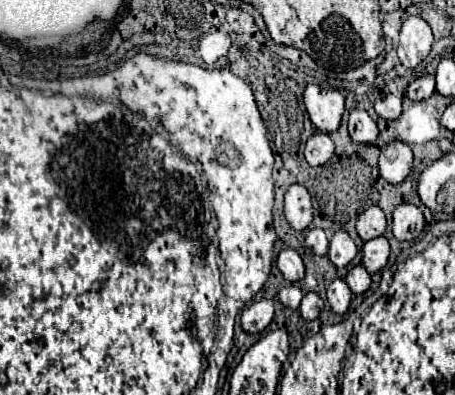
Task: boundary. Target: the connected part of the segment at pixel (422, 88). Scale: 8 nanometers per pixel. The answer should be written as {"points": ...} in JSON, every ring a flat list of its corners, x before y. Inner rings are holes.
{"points":[[424,75,424,77,414,79,408,85,408,93,406,95,412,101,422,101,422,99,428,99,432,93,434,93,434,75]]}

